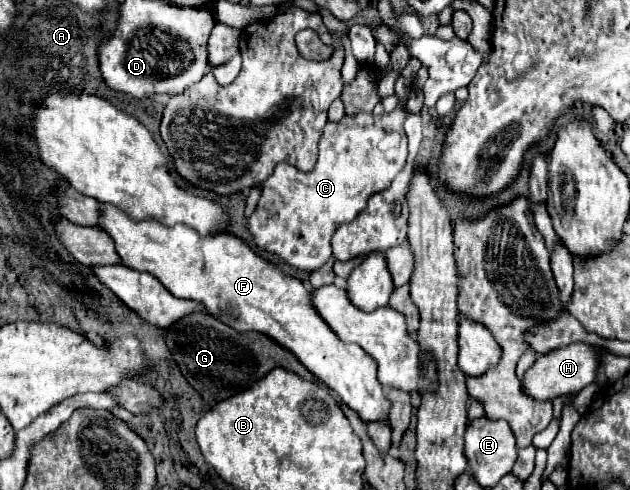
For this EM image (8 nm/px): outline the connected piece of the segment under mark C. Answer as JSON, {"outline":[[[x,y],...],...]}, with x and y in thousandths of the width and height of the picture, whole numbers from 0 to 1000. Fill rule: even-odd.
{"outline":[[[629,220],[619,233],[594,235],[590,231],[568,229],[562,237],[546,237],[540,249],[521,249],[514,257],[514,273],[508,286],[508,314],[505,331],[495,351],[470,355],[470,343],[444,331],[429,363],[416,376],[416,396],[403,437],[394,445],[394,473],[403,486],[403,498],[413,510],[438,518],[457,543],[495,555],[517,539],[527,522],[524,490],[537,461],[559,453],[590,396],[616,384],[632,351],[644,339],[648,327],[648,286],[641,273],[641,245],[648,229],[644,220]]]}

